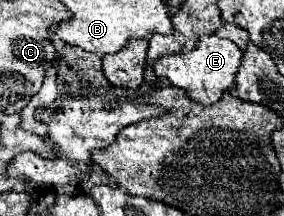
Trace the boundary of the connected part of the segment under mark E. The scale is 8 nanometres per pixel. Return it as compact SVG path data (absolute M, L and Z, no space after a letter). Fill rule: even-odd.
M202 35L198 39L194 51L180 53L180 55L166 55L158 61L154 61L154 73L160 79L168 79L172 85L182 87L188 91L188 95L204 105L212 105L222 97L222 91L228 91L234 87L234 77L238 71L238 63L242 59L242 51L236 43L230 39L222 39L218 35Z

